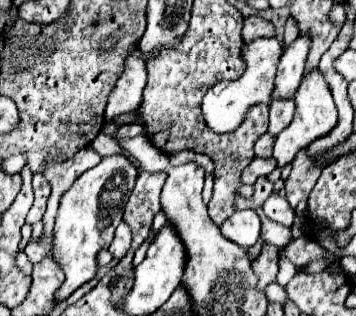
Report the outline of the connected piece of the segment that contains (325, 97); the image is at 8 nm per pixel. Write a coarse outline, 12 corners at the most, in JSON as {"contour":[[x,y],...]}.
{"contour":[[320,68],[302,78],[294,120],[276,136],[278,168],[338,120]]}

